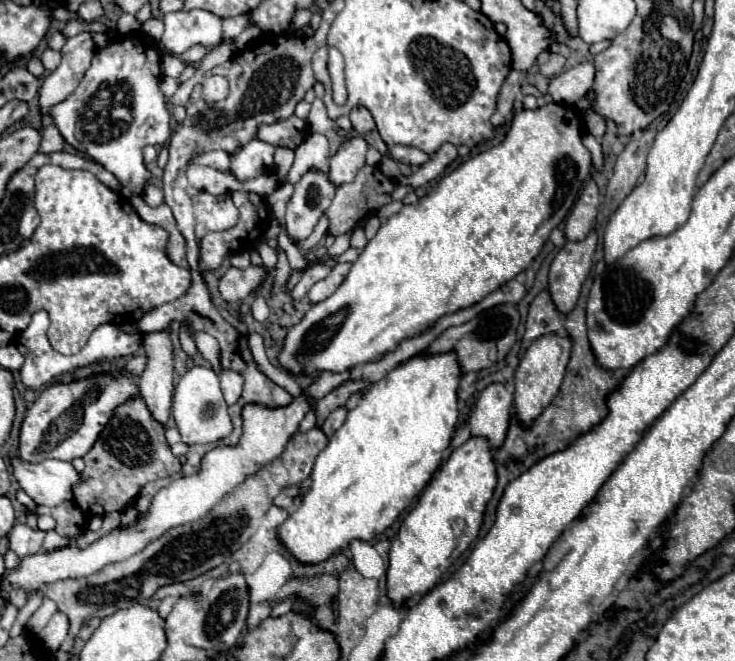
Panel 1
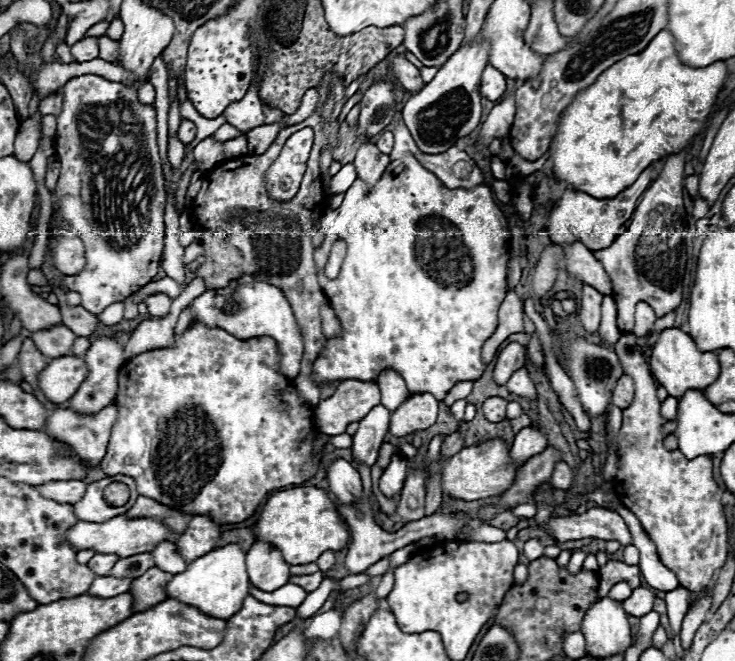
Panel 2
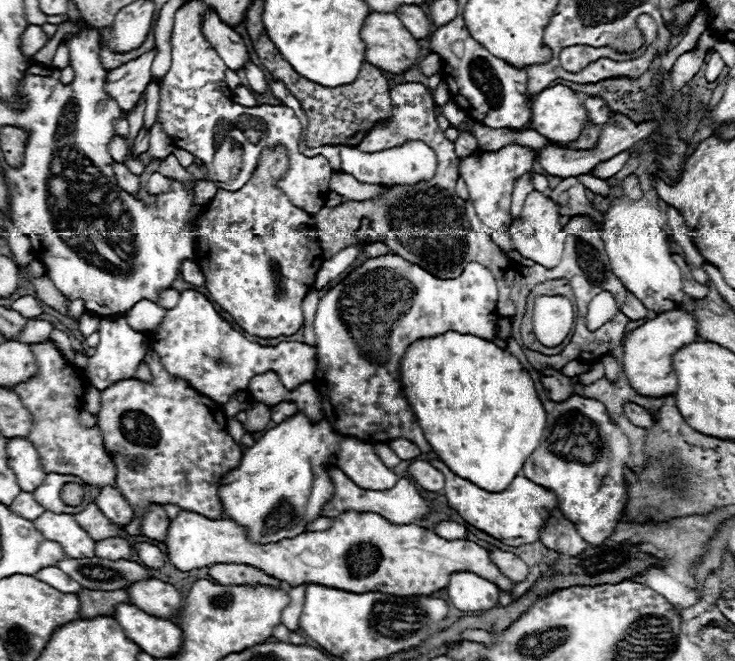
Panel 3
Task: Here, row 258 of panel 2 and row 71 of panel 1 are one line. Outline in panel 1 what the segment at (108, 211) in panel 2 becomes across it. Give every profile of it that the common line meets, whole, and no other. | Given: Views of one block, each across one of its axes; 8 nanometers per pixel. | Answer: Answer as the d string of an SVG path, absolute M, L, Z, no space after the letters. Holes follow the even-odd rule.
M124 36L124 38L120 38L120 40L112 40L108 48L96 50L96 52L94 52L94 58L92 58L92 66L90 66L88 72L84 74L84 78L82 78L82 82L78 84L78 88L76 88L66 100L62 100L60 104L56 104L56 106L50 108L50 116L52 116L54 124L56 124L56 128L60 130L62 138L64 138L70 146L74 146L78 152L88 154L92 160L100 162L106 170L110 170L110 172L122 182L122 194L124 194L126 198L130 198L130 194L142 194L144 184L146 184L148 178L150 178L150 172L146 170L144 160L142 160L142 148L148 146L148 144L152 144L152 146L156 146L156 148L162 148L164 142L168 142L170 132L172 132L172 130L170 130L170 114L168 114L168 108L166 108L166 100L164 100L164 94L160 92L160 86L158 86L158 84L160 84L160 52L158 52L150 42L146 44L144 38Z

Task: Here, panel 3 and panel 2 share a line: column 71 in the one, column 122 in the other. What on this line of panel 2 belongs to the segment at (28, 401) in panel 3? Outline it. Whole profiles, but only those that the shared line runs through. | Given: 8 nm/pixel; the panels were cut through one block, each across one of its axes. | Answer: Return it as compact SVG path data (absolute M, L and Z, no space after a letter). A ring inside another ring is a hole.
M192 322L182 334L174 336L174 346L172 348L148 350L148 352L132 356L124 362L124 366L118 372L118 392L116 392L114 406L118 410L118 418L116 418L116 424L112 428L112 436L110 436L106 456L100 462L100 468L104 470L104 474L106 476L118 476L118 474L132 476L138 484L138 494L140 496L150 496L150 498L158 500L160 504L166 504L166 506L182 510L182 512L208 516L218 524L244 522L272 494L272 490L292 486L292 484L302 484L302 482L310 480L316 474L318 464L324 456L324 448L314 452L318 426L316 426L314 416L312 416L312 406L306 406L306 402L302 402L298 390L294 390L292 380L288 380L286 376L280 374L278 344L272 338L266 338L266 336L264 338L238 340L218 326L206 326L206 324L200 324L200 322Z

